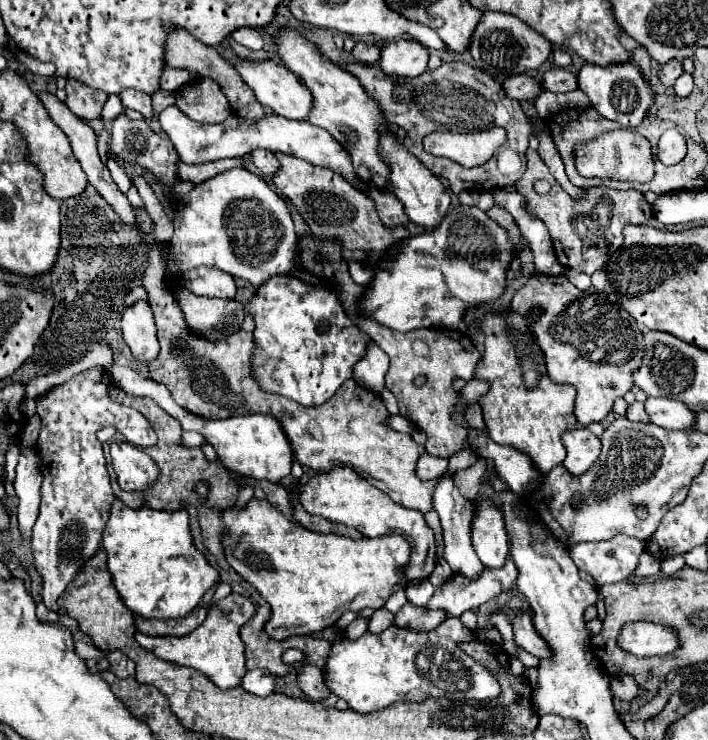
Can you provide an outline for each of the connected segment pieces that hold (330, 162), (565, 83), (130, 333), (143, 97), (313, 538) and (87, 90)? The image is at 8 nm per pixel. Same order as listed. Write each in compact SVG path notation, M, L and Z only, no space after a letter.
M169 105L167 109L163 109L159 113L159 123L161 123L163 131L169 135L171 143L177 149L183 163L207 163L207 161L227 159L227 157L245 157L245 155L251 155L251 151L255 151L255 149L265 149L265 151L273 151L273 153L287 153L287 155L305 159L311 165L319 165L319 167L337 171L349 183L367 191L365 185L353 173L347 151L325 129L319 129L319 127L311 125L309 121L289 121L275 113L267 113L261 119L229 115L227 121L211 125L211 123L193 121L177 105Z
M551 69L551 71L543 73L541 91L565 93L565 91L571 91L571 89L577 89L577 79L567 69Z
M137 301L129 305L123 313L123 339L129 345L133 357L141 363L155 359L159 353L157 343L157 327L155 327L155 315L147 301Z
M123 91L121 93L121 101L123 101L123 107L129 107L129 109L135 109L139 111L147 121L153 119L153 107L151 107L151 95L147 93L141 93L141 91Z
M251 499L245 507L223 509L221 523L225 525L225 535L221 539L221 545L227 563L245 581L249 581L261 593L261 597L271 605L271 617L265 625L265 633L273 639L281 641L291 635L309 635L325 627L333 627L347 609L361 611L371 601L377 601L375 607L383 607L387 597L395 591L397 583L403 587L407 585L399 567L407 563L411 549L409 543L397 533L375 539L363 537L359 541L341 535L311 533L309 529L285 519L267 499Z
M67 79L65 105L81 119L99 119L107 101L105 91L95 91L77 79Z

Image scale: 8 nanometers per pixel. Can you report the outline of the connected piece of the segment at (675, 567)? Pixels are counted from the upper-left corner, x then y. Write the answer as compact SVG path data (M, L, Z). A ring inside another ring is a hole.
M681 555L661 559L661 571L663 571L665 575L673 575L673 573L675 573L675 571L679 571L683 565L685 565L685 561L683 561L683 557L681 557Z

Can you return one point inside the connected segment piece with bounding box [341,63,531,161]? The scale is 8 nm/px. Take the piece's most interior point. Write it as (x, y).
(456, 97)

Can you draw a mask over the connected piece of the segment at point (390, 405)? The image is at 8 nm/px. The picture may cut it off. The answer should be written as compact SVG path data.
M385 387L385 389L383 389L383 391L380 393L380 397L381 399L383 399L383 402L390 414L392 415L399 414L397 400L395 396L391 393L391 391L387 389L387 387Z

